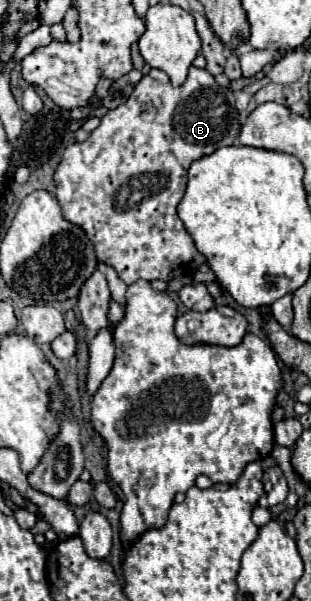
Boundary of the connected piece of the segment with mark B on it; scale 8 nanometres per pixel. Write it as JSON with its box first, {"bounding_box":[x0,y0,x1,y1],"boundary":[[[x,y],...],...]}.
{"bounding_box":[54,67,240,285],"boundary":[[[190,67],[182,87],[172,87],[164,71],[152,69],[134,85],[126,103],[110,109],[102,117],[100,125],[86,141],[66,147],[54,173],[56,199],[62,207],[62,215],[86,231],[96,257],[112,265],[126,285],[132,285],[138,279],[170,281],[178,275],[192,275],[206,259],[196,251],[176,215],[176,205],[182,201],[186,189],[188,167],[192,161],[212,155],[220,147],[234,145],[238,133],[240,121],[234,93],[228,87],[220,87],[206,69]]]}

